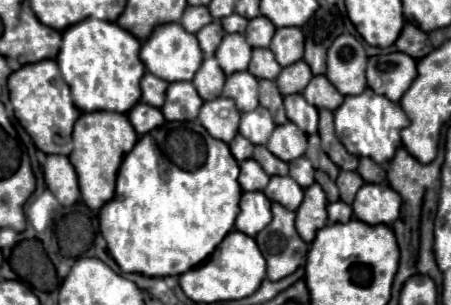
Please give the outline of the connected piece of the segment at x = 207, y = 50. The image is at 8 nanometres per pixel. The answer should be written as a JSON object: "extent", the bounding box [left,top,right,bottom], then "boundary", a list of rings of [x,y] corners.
{"extent":[196,20,224,56],"boundary":[[[220,20],[210,22],[208,26],[204,26],[204,28],[196,34],[196,38],[198,38],[198,42],[200,42],[200,48],[202,48],[204,56],[214,56],[218,44],[222,42],[222,36],[224,36],[224,28],[222,28]]]}

